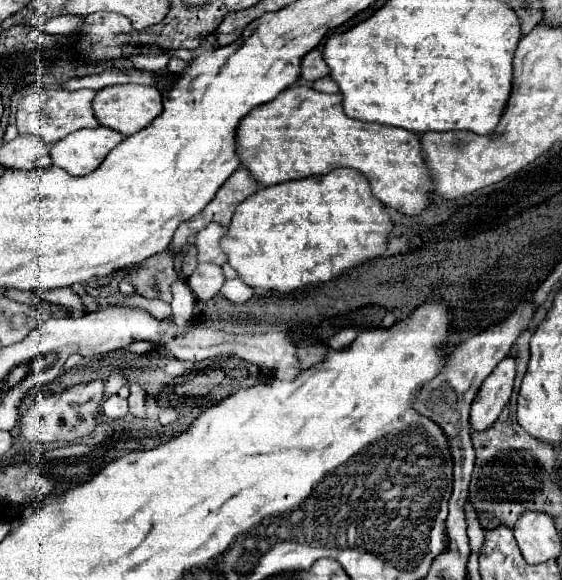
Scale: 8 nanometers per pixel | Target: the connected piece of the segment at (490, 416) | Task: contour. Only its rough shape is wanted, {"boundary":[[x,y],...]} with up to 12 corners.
{"boundary":[[505,357],[471,403],[473,431],[485,431],[507,405],[515,359]]}

